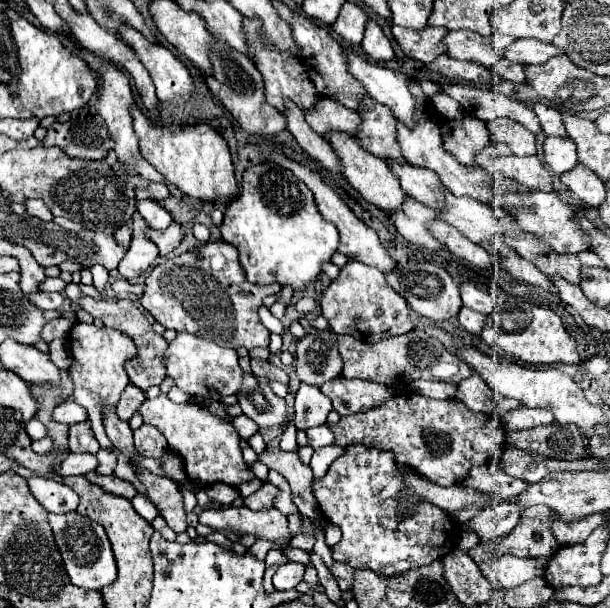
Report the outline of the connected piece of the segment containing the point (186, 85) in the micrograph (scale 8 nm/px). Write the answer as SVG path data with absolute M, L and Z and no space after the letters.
M124 22L118 26L118 34L136 52L138 60L150 72L156 86L158 100L168 102L176 96L192 94L194 82L190 78L190 72L168 48L146 40L138 30L134 30L132 26Z

